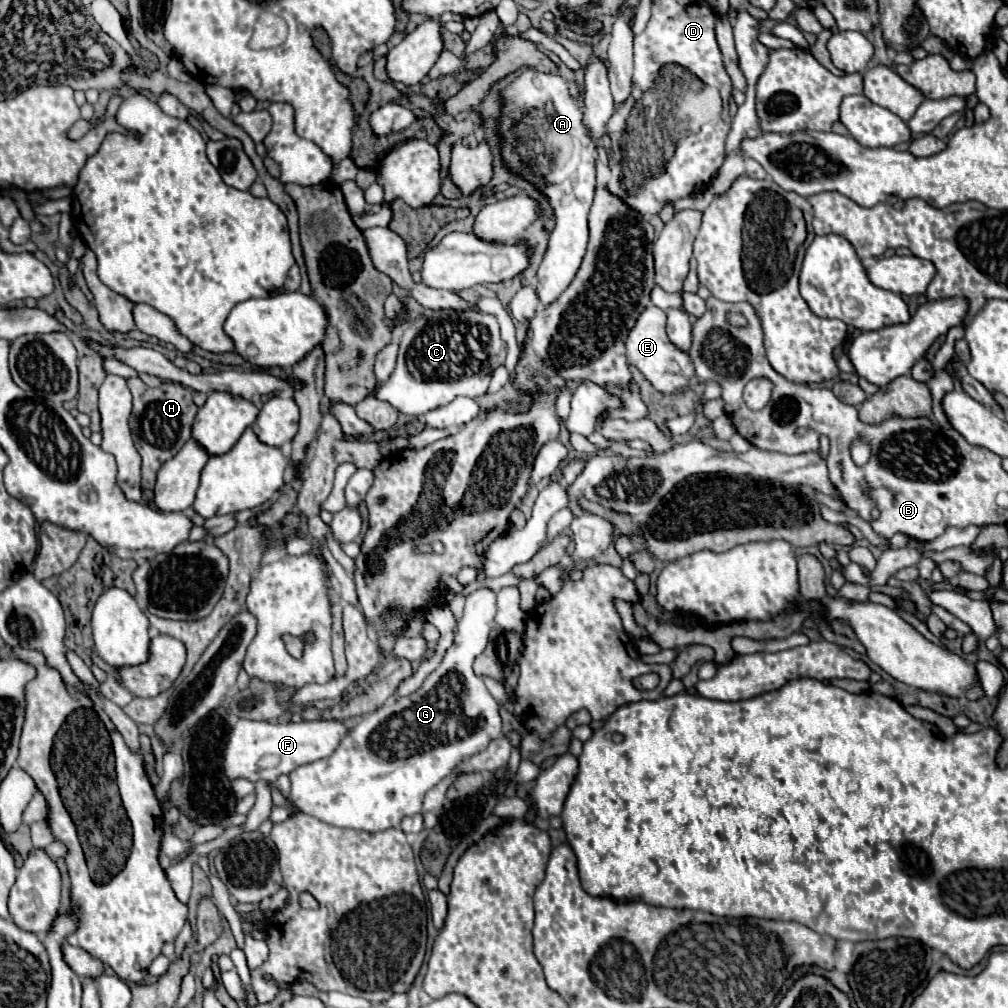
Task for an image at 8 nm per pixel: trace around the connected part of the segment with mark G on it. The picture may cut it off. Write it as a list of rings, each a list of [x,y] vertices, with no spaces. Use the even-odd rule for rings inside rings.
[[[482,588],[470,594],[466,598],[464,614],[458,622],[454,644],[448,648],[442,664],[426,678],[418,692],[404,698],[392,696],[382,708],[360,716],[328,758],[290,772],[290,800],[296,804],[296,808],[338,828],[366,832],[398,828],[404,816],[418,814],[422,810],[424,794],[430,788],[446,778],[464,758],[486,750],[490,740],[502,736],[500,706],[486,690],[482,678],[478,678],[472,670],[474,658],[482,654],[488,644],[488,634],[494,626],[494,614],[496,594],[492,590]]]

